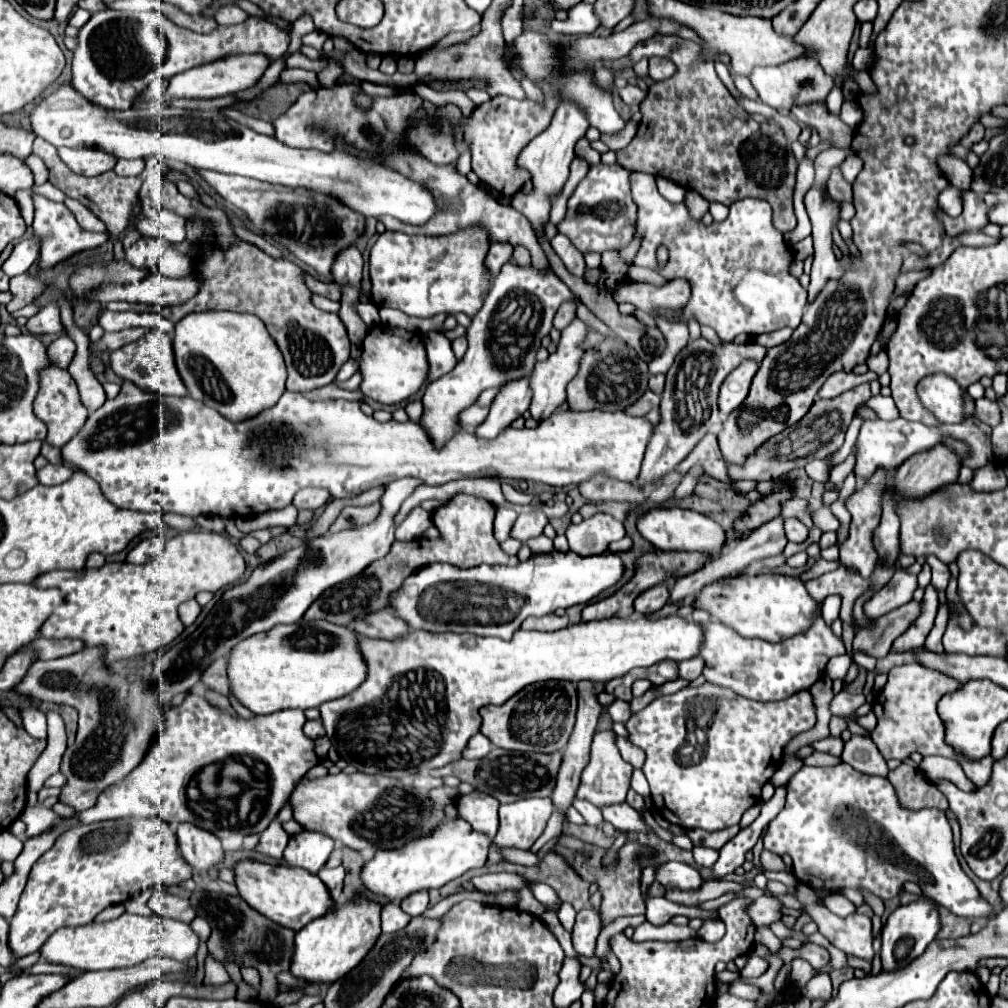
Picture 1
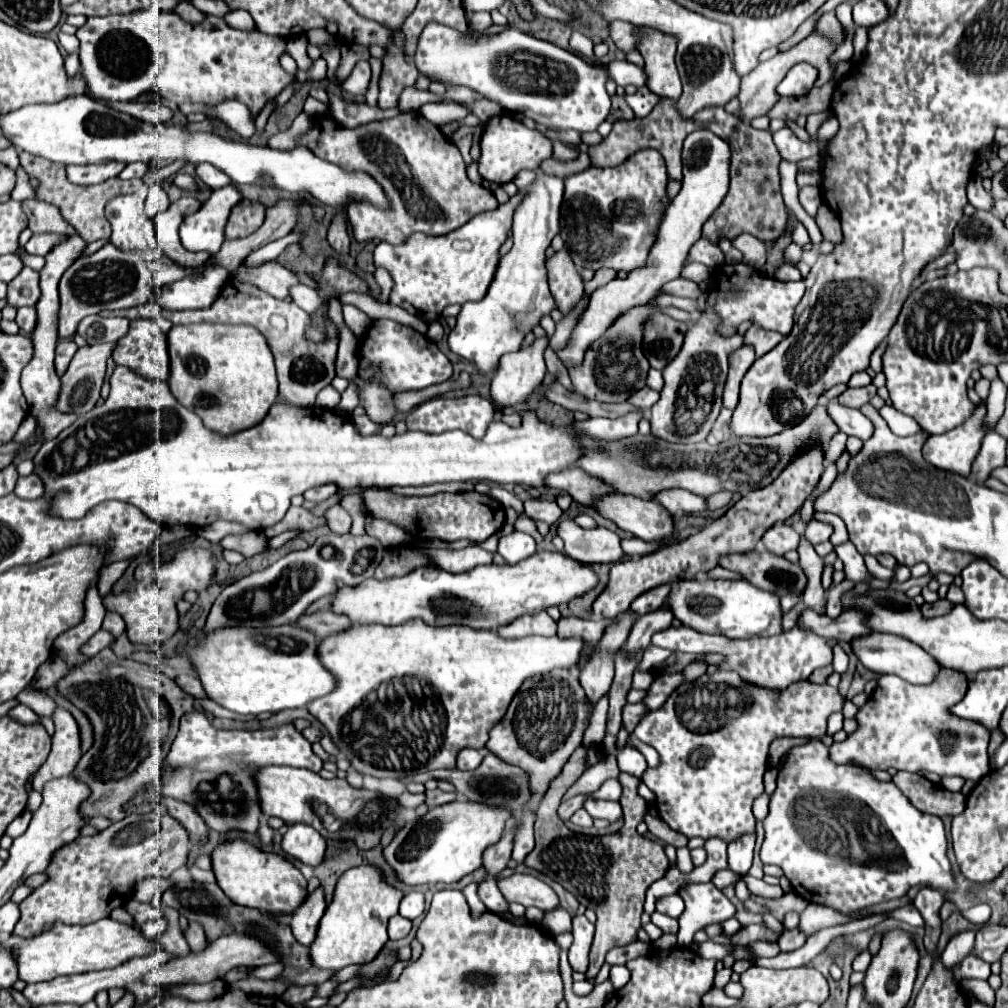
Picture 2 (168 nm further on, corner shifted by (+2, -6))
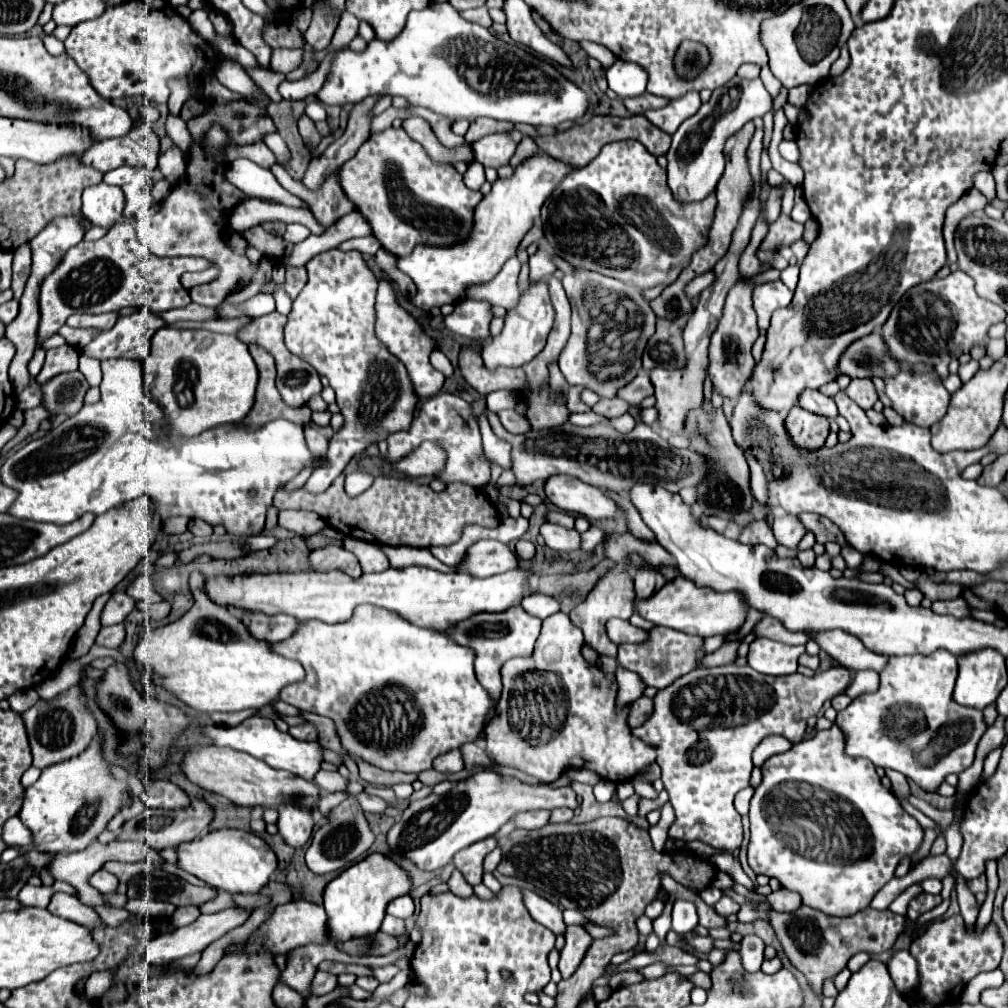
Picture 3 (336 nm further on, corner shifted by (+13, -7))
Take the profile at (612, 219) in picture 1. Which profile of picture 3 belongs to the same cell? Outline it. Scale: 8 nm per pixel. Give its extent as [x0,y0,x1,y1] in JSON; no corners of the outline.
[542,139,714,289]

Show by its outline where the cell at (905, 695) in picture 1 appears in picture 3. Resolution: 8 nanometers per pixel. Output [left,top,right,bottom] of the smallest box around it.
[836,649,988,791]

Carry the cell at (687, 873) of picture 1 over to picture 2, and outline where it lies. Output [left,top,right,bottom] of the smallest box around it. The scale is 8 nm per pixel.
[679,882,737,946]

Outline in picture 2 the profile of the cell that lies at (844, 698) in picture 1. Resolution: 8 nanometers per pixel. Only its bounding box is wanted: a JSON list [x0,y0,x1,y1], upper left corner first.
[635,670,843,842]

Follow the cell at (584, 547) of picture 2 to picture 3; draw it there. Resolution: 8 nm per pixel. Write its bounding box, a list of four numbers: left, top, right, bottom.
[540,523,580,553]

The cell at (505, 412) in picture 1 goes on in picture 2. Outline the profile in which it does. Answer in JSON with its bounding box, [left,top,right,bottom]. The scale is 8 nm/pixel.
[491,338,547,412]

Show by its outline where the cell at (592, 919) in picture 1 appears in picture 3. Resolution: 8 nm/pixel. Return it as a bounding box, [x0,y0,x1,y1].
[558,925,592,979]

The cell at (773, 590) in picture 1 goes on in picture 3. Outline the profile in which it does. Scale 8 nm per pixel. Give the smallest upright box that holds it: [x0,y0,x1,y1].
[636,575,744,637]

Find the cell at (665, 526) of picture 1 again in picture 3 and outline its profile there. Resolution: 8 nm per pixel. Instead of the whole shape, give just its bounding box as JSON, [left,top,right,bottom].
[544,475,620,519]

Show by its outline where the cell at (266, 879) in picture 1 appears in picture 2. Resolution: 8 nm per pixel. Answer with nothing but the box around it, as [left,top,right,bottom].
[211,840,307,918]

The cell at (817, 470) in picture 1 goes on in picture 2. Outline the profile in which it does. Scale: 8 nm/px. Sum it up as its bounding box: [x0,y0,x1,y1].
[825,431,848,466]

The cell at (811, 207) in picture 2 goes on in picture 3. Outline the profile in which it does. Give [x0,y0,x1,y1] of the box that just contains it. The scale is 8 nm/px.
[764,187,782,224]

